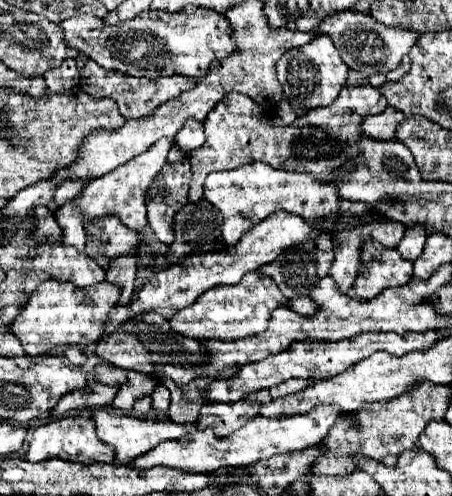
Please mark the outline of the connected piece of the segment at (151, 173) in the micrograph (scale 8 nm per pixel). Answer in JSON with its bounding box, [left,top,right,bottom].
[56,139,172,251]

